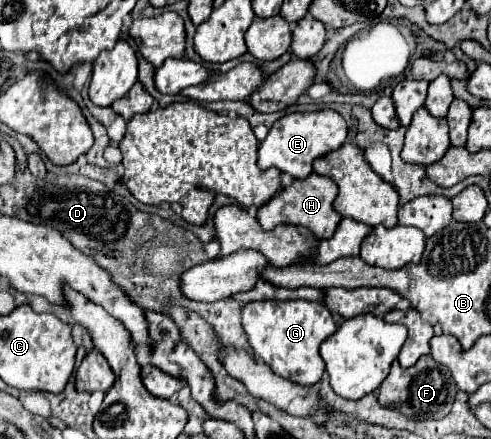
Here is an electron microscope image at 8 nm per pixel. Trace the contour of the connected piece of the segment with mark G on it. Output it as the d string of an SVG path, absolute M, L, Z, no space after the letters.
M251 301L243 305L243 329L255 351L255 357L267 363L277 375L299 383L315 385L325 371L319 345L337 327L325 303L311 301Z

